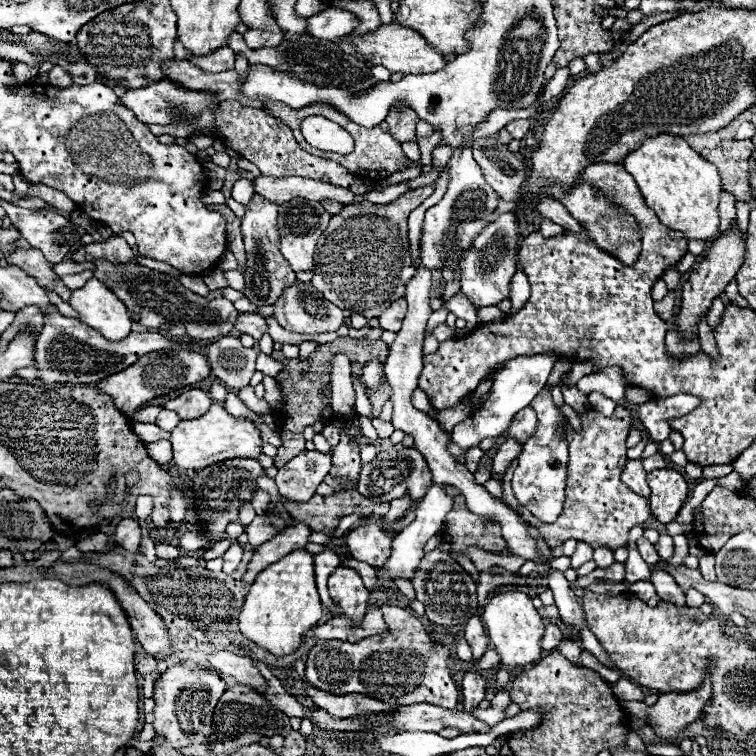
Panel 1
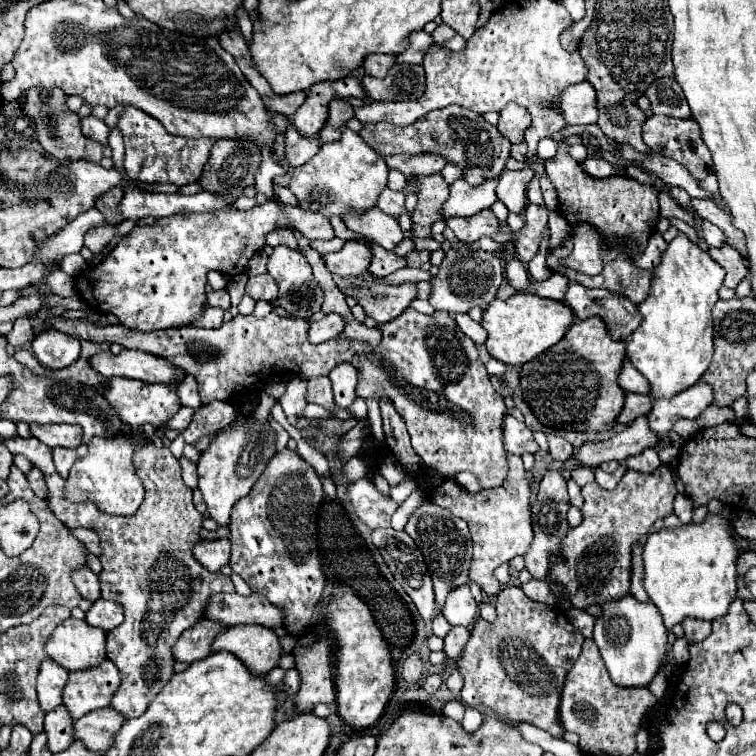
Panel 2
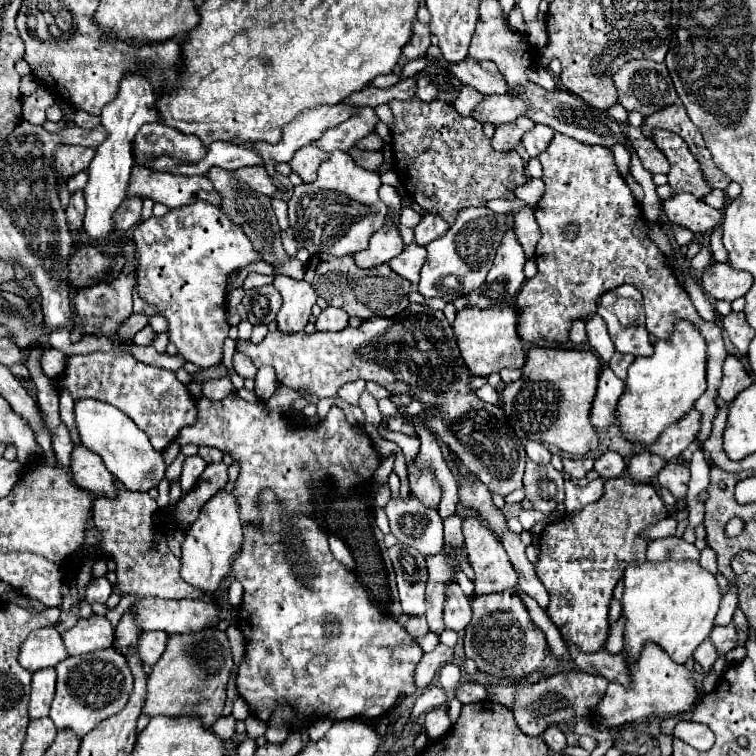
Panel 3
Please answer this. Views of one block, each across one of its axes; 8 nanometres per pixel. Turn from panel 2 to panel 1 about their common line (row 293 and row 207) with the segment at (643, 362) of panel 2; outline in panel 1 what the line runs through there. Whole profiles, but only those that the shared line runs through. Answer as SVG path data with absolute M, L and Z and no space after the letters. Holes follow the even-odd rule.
M672 134L644 138L640 148L626 154L624 168L634 176L646 204L662 224L694 240L708 240L718 234L718 198L722 186L718 170L694 152L684 138Z

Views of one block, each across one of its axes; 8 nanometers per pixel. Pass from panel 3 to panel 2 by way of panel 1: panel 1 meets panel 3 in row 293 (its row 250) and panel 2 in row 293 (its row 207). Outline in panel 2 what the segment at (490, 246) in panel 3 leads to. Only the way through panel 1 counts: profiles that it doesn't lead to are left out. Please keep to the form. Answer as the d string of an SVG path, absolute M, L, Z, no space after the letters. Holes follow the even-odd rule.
M468 244L458 246L458 250L448 250L438 274L430 280L434 284L430 304L434 310L446 310L450 314L458 312L468 312L470 308L486 308L494 298L496 290L504 282L504 266L502 258L492 252L482 252L482 250L472 250Z

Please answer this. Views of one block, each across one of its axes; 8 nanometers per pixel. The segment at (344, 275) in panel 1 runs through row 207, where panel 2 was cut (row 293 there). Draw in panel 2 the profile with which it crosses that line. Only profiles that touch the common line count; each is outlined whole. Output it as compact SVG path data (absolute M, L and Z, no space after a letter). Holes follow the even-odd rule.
M334 276L334 282L346 296L354 296L360 306L364 306L366 314L372 316L378 324L386 324L388 320L398 318L412 300L416 300L416 284L390 286L384 282L372 282L370 286L352 288L352 278Z

